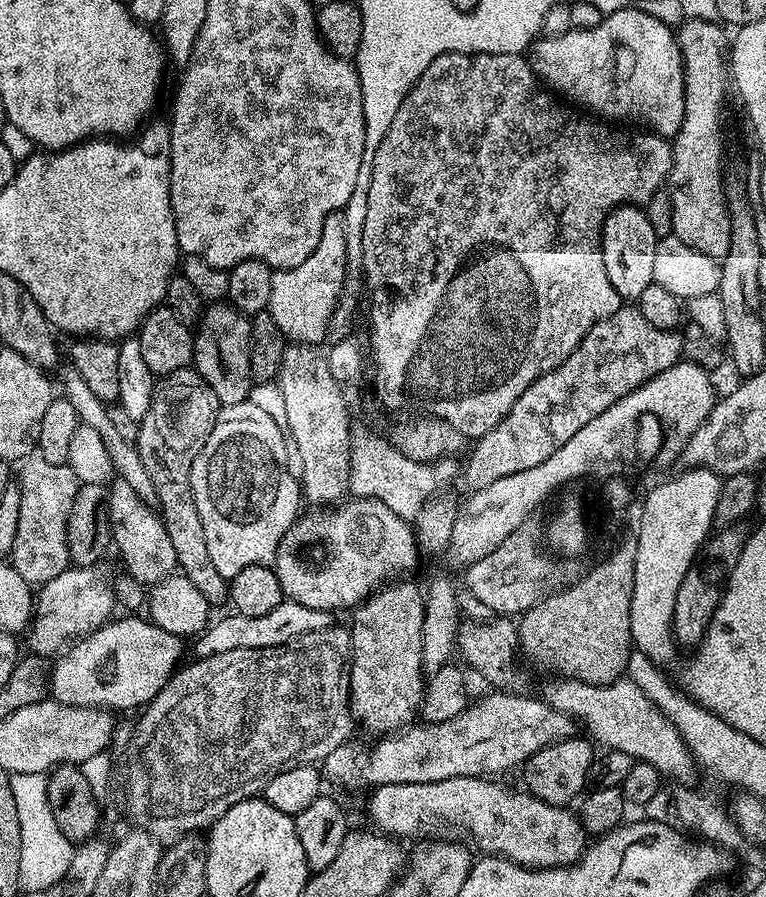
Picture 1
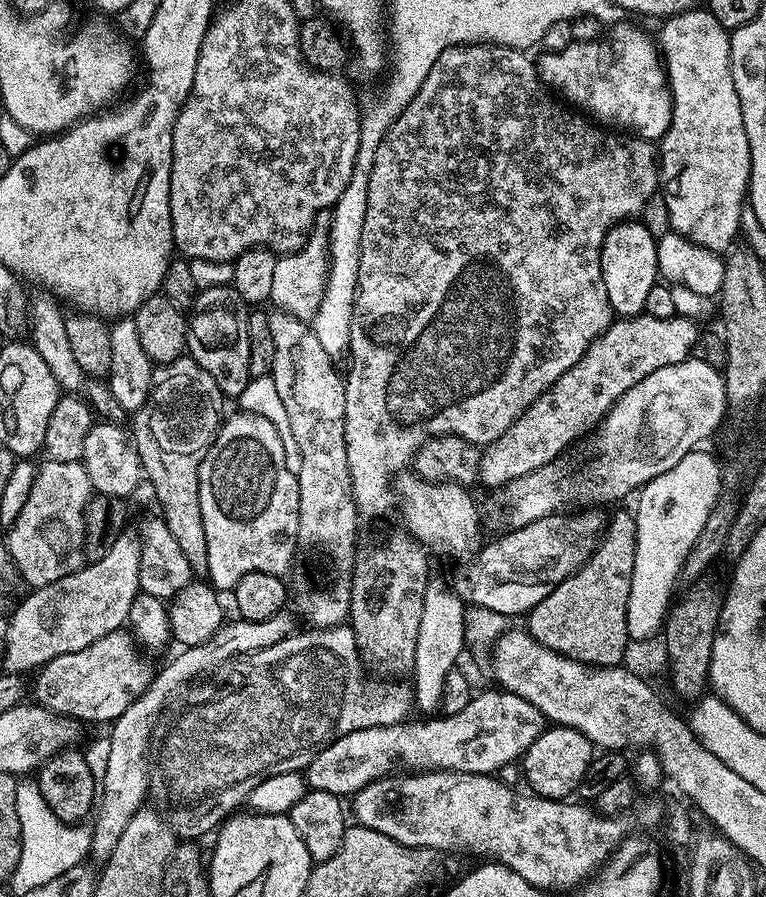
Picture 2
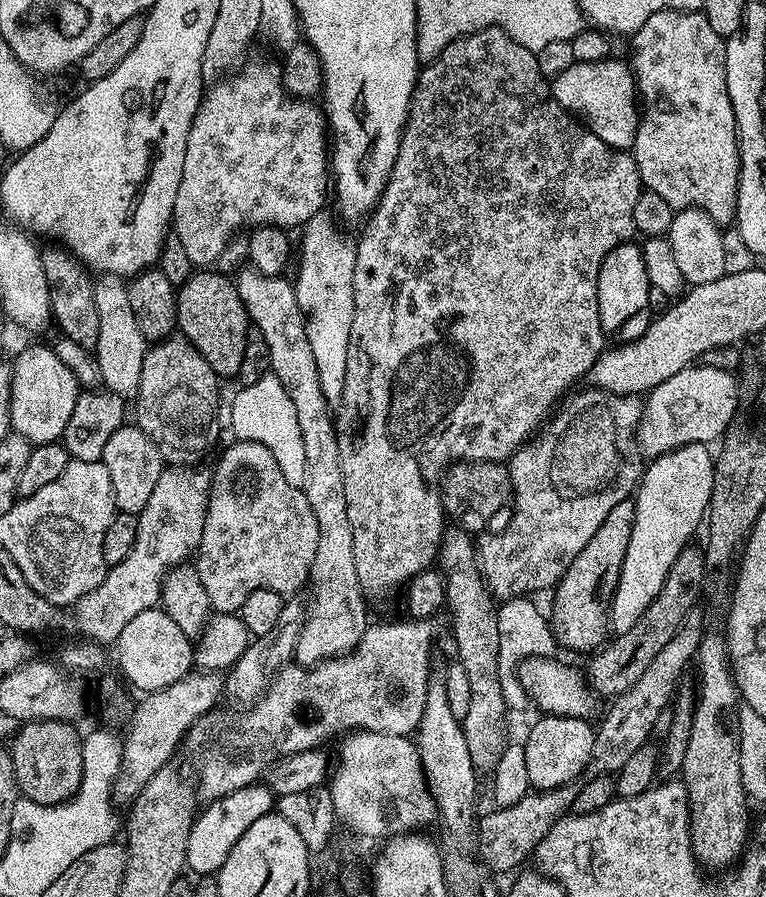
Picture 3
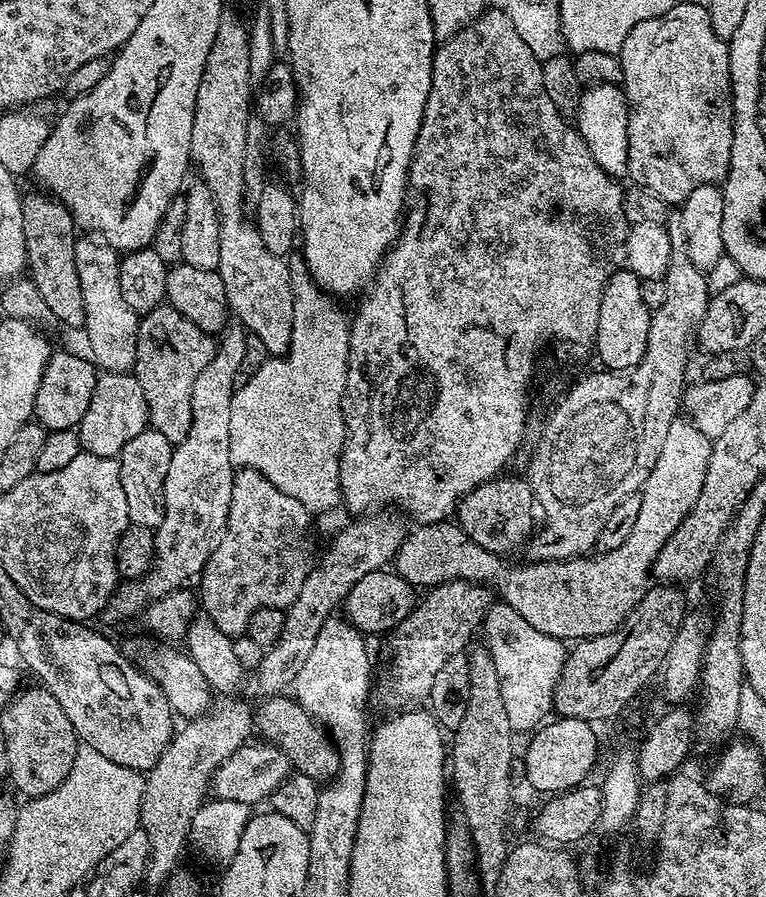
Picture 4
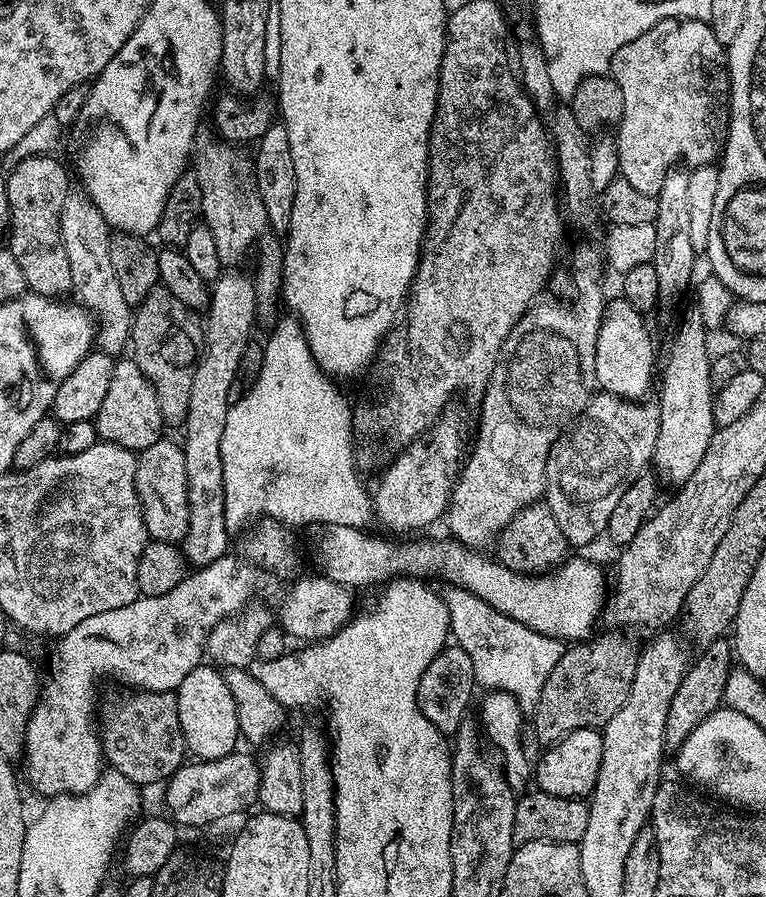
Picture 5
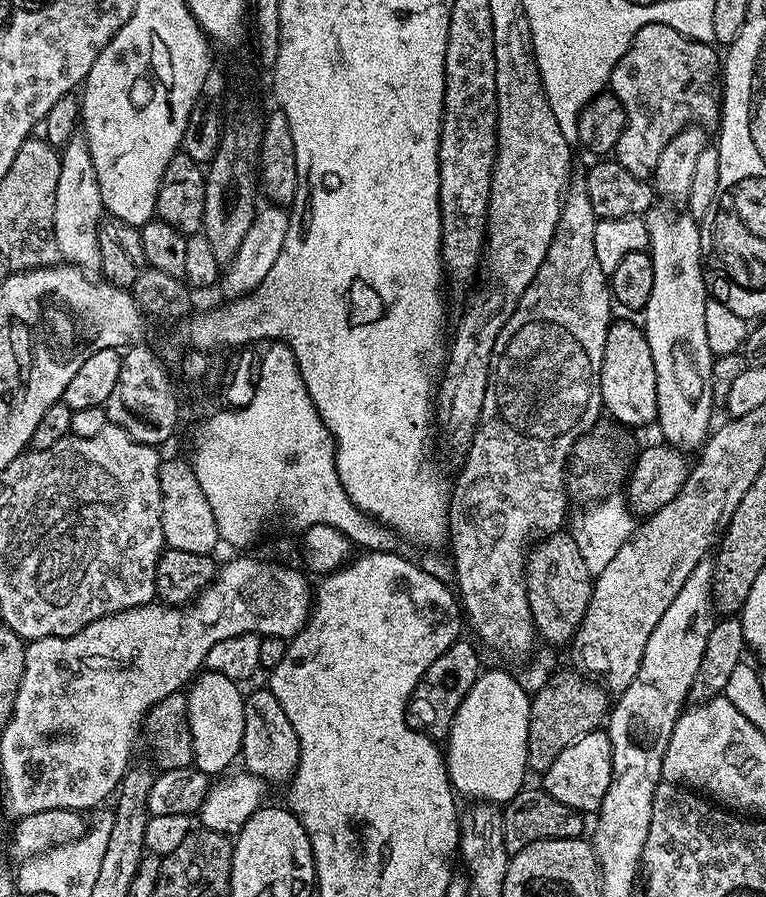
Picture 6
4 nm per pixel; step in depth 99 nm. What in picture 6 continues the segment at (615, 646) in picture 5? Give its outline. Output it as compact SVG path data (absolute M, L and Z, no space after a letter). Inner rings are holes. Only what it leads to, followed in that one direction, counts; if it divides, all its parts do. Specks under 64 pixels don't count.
M575 671L559 672L549 676L547 682L532 696L528 767L536 774L544 773L550 762L554 762L554 758L558 758L558 754L566 750L570 742L582 738L582 734L597 731L610 711L610 696L603 687L581 678Z

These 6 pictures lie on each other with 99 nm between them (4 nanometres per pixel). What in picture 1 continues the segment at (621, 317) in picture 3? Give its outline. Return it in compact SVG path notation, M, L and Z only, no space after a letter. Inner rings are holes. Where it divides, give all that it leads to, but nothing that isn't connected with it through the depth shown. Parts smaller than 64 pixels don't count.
M621 204L613 208L612 213L604 219L604 229L600 235L602 246L602 262L606 262L606 278L610 278L610 286L618 290L621 301L639 301L642 290L654 282L654 250L658 237L654 234L654 226L650 226L650 218L643 207L635 204Z

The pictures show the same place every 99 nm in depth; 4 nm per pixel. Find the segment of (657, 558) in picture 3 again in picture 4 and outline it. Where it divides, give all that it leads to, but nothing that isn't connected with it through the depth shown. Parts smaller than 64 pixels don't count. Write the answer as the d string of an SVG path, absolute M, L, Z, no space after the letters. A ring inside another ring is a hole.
M677 418L666 433L658 462L650 470L646 490L640 492L642 510L634 530L622 546L601 554L585 554L573 560L537 560L521 568L507 568L495 552L478 546L455 522L421 524L405 535L396 551L394 571L414 586L427 590L447 580L466 580L483 584L509 604L534 630L565 642L610 634L631 614L650 587L652 563L662 546L678 530L682 518L694 506L692 500L692 430L687 418ZM600 555L600 556L596 556ZM649 580L649 581L648 581ZM421 584L421 585L420 585ZM500 595L500 596L499 596ZM573 639L573 640L572 640ZM572 640L572 641L571 641Z

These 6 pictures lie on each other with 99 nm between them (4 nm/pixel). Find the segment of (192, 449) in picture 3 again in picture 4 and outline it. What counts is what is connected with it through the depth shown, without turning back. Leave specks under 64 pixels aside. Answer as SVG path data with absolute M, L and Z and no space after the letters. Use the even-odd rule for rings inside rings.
M167 302L140 316L134 375L146 397L149 425L158 434L166 434L174 446L190 434L194 382L210 358L214 358L216 345L217 341L209 333L198 330L190 318L178 314Z

